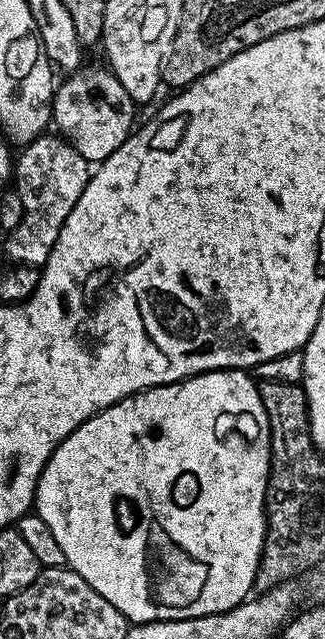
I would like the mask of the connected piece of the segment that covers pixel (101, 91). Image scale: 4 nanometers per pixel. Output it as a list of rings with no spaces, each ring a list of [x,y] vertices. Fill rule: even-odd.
[[[88,67],[73,72],[63,84],[55,88],[54,98],[51,99],[51,118],[53,124],[76,151],[84,157],[89,164],[97,165],[106,160],[108,156],[123,144],[124,140],[133,132],[134,115],[137,106],[124,90],[124,85],[107,68],[88,69]]]

